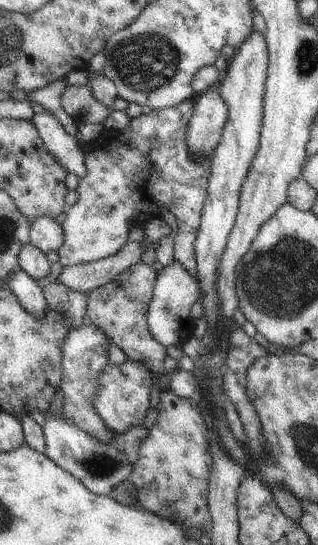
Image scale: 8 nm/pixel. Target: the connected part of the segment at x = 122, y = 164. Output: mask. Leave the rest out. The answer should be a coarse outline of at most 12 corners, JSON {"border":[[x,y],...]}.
{"border":[[194,103],[81,144],[63,266],[118,253],[132,226],[174,213],[194,253],[213,153],[189,154]]}

